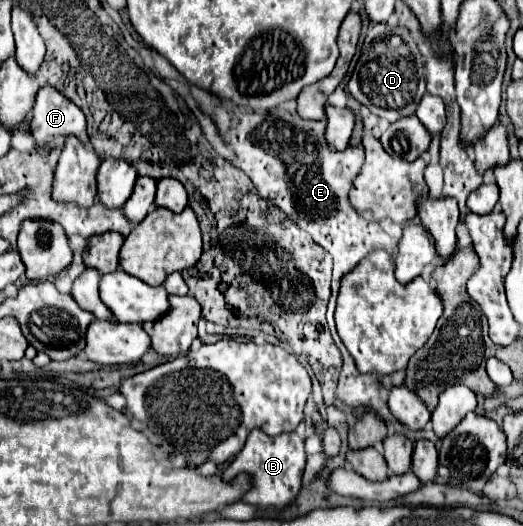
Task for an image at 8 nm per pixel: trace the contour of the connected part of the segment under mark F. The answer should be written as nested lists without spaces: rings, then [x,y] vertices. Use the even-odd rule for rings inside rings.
[[[48,84],[38,90],[36,104],[32,108],[30,134],[38,148],[48,150],[62,150],[66,138],[74,134],[82,144],[88,144],[84,112]]]

